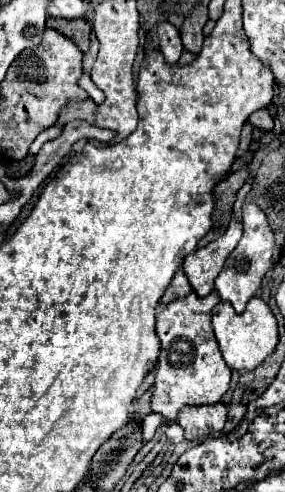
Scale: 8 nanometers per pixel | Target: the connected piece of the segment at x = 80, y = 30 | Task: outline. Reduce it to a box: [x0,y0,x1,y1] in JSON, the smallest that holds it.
[46,17,90,53]

